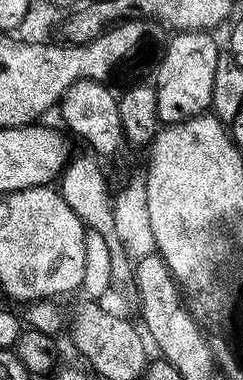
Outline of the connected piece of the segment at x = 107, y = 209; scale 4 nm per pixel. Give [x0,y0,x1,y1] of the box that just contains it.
[60,155,134,285]

